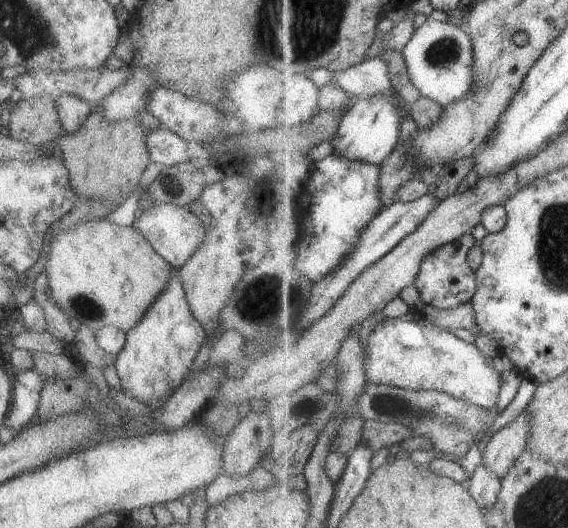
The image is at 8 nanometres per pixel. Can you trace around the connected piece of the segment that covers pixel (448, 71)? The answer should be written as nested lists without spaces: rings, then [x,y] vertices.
[[[428,19],[402,52],[407,72],[423,96],[438,100],[445,108],[464,100],[474,88],[474,48],[468,30],[454,20],[438,22]]]

